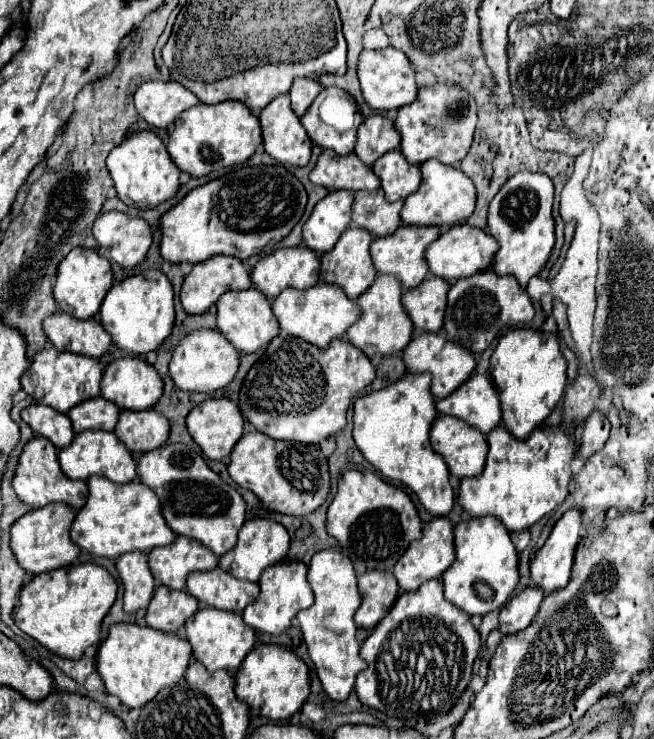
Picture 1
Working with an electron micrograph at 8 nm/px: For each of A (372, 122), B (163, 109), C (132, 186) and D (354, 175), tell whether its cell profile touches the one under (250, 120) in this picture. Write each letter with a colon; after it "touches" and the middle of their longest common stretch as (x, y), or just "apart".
A: apart
B: touches (181, 114)
C: touches (172, 159)
D: apart

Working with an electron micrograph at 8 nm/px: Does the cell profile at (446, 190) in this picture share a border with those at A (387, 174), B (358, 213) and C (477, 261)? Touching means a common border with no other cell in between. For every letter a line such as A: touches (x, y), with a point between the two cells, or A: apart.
A: touches (419, 183)
B: touches (400, 211)
C: touches (454, 225)

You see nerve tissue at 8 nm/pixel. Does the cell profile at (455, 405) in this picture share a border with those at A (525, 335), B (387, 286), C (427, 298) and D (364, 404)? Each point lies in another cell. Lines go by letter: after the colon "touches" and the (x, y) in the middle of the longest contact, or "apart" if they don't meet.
A: touches (498, 395)
B: apart
C: apart
D: touches (436, 408)

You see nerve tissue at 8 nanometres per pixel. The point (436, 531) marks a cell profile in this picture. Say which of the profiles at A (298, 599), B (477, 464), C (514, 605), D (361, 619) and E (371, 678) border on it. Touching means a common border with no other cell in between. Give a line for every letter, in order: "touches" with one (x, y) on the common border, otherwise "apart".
A: apart
B: apart
C: apart
D: touches (396, 581)
E: touches (421, 584)

